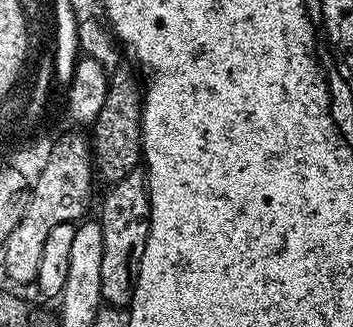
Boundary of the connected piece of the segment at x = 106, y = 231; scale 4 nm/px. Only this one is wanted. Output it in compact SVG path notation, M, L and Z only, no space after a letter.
M144 169L132 170L108 187L101 202L99 221L103 228L103 276L101 297L110 306L128 307L137 287L139 264L149 235L149 183Z

